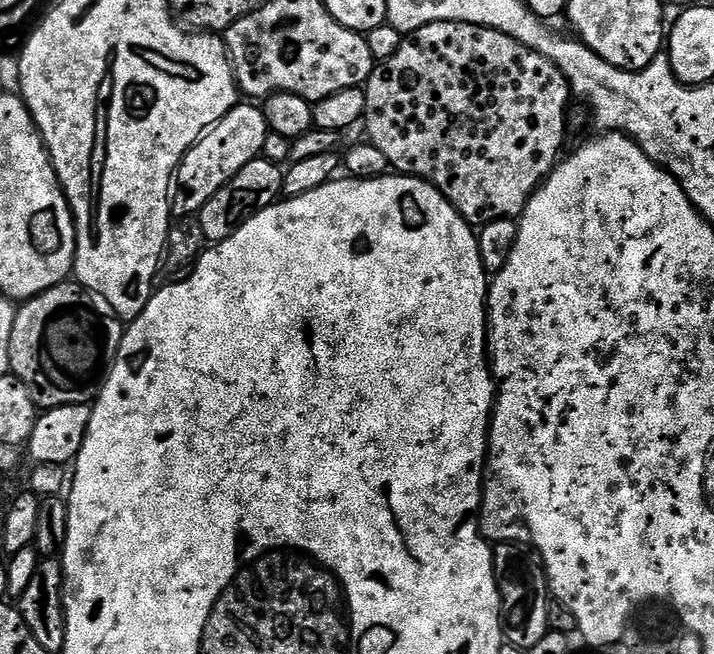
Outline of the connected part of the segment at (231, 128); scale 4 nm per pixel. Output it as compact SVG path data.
M237 103L236 107L231 108L213 128L208 129L196 141L196 145L184 155L184 161L176 167L176 173L172 176L170 199L173 217L196 216L200 208L206 206L206 202L210 202L210 198L214 198L214 194L218 194L218 190L222 190L222 186L226 186L226 182L230 182L230 178L234 178L234 174L238 174L238 170L242 170L242 166L246 166L263 153L266 134L269 132L268 123L263 111L257 105L255 108L252 104L255 103Z

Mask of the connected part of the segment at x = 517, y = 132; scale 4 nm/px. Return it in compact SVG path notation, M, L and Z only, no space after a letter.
M434 22L422 26L416 32L409 32L401 39L398 50L390 54L390 58L379 61L373 67L368 83L363 85L366 106L362 128L368 131L367 139L382 154L386 154L389 165L397 173L406 176L418 176L427 184L432 184L458 210L463 220L473 226L483 226L492 220L507 220L519 217L537 188L544 183L544 179L556 167L561 159L560 147L564 144L564 127L568 124L568 96L570 89L568 79L562 70L550 58L538 54L532 48L527 48L522 42L510 38L493 28L467 24L466 22Z

